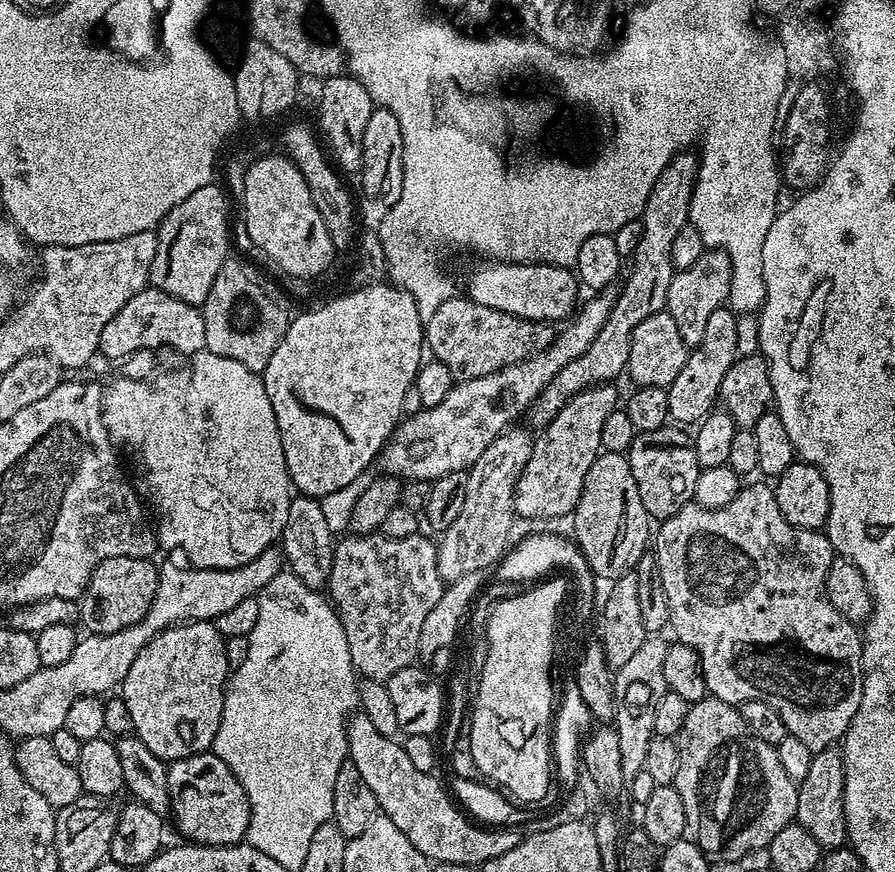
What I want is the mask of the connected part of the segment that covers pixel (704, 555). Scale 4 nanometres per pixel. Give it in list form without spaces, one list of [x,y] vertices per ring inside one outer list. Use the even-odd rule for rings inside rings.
[[[764,484],[741,487],[734,502],[718,510],[706,510],[695,502],[688,504],[678,510],[678,514],[662,521],[657,528],[660,529],[657,532],[655,529],[654,532],[654,555],[662,578],[662,590],[666,590],[666,602],[670,606],[668,622],[671,631],[676,631],[675,639],[690,646],[698,654],[702,662],[702,674],[706,678],[708,696],[737,706],[751,700],[767,702],[768,705],[774,706],[774,710],[778,710],[778,714],[782,714],[782,722],[786,722],[789,736],[799,738],[813,754],[839,745],[848,732],[854,714],[858,714],[858,706],[862,702],[864,642],[861,629],[842,618],[842,614],[838,614],[838,610],[830,606],[830,598],[826,594],[826,570],[830,570],[834,549],[827,535],[815,528],[796,528],[786,522],[786,518],[782,518],[782,510],[778,510],[775,491]]]

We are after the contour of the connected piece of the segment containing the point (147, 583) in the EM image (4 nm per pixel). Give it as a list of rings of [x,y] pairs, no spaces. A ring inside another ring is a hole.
[[[106,558],[98,562],[94,574],[90,574],[90,582],[78,601],[80,605],[79,627],[85,633],[101,636],[102,634],[118,634],[118,630],[126,630],[126,626],[134,626],[146,614],[154,594],[158,590],[160,569],[151,559]]]

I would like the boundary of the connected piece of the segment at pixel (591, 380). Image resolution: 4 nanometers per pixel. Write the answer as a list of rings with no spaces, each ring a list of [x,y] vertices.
[[[685,150],[678,153],[675,158],[658,174],[658,182],[650,190],[644,207],[642,238],[638,242],[636,251],[630,257],[632,273],[628,281],[621,287],[616,295],[614,306],[610,310],[610,318],[606,318],[606,326],[598,330],[598,338],[570,366],[564,366],[538,394],[538,398],[526,411],[527,427],[532,430],[543,430],[547,424],[582,390],[592,388],[595,384],[606,384],[615,381],[615,376],[623,377],[630,358],[630,338],[634,338],[634,329],[650,314],[658,314],[667,309],[666,294],[670,294],[670,282],[674,275],[670,246],[682,226],[690,223],[690,198],[696,185],[696,170],[698,156],[695,151]]]

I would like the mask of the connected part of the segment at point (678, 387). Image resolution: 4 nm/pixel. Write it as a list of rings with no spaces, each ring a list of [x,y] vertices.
[[[727,306],[714,310],[714,314],[710,314],[710,319],[706,321],[702,342],[695,344],[689,351],[686,366],[682,366],[678,378],[674,378],[674,382],[667,388],[670,402],[668,415],[677,425],[695,426],[717,407],[722,378],[726,378],[726,370],[734,366],[741,351],[740,324],[736,320],[739,320],[737,313]]]

